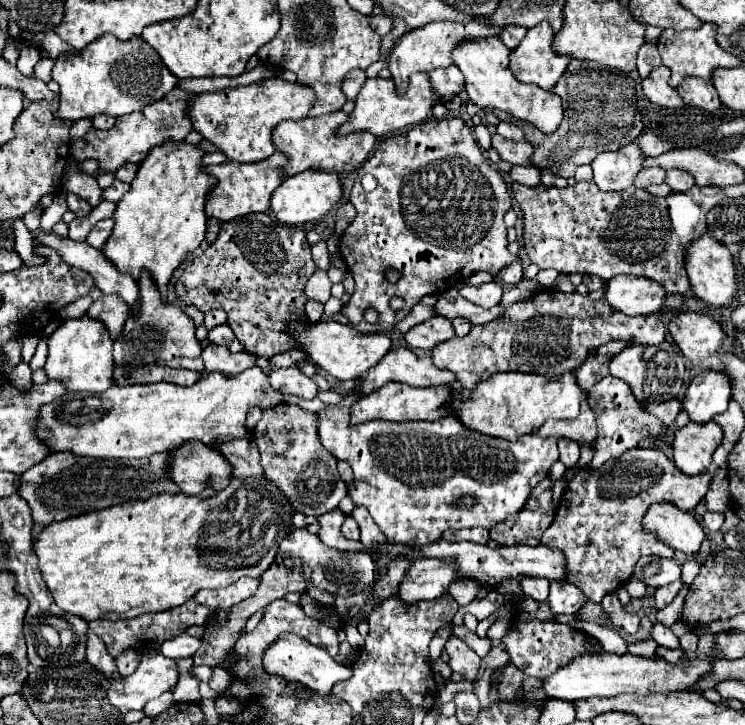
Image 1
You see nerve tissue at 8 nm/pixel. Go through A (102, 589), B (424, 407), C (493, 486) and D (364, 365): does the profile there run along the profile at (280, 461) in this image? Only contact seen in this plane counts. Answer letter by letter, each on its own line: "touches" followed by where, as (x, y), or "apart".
A: touches (283, 493)
B: apart
C: touches (321, 442)
D: apart

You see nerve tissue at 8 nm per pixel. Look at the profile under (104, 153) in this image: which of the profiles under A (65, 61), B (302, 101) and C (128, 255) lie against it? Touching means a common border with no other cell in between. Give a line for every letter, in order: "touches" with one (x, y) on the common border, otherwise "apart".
A: touches (147, 104)
B: touches (187, 113)
C: touches (160, 146)

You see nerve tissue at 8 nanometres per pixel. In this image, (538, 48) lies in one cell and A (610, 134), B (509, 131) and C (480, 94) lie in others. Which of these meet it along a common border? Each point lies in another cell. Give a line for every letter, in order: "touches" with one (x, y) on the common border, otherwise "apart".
A: touches (562, 75)
B: apart
C: touches (522, 81)

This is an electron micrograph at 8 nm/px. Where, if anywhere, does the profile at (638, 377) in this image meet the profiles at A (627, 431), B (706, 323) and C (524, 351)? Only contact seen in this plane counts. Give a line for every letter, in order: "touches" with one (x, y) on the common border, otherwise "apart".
A: touches (628, 386)
B: touches (679, 349)
C: touches (647, 346)

